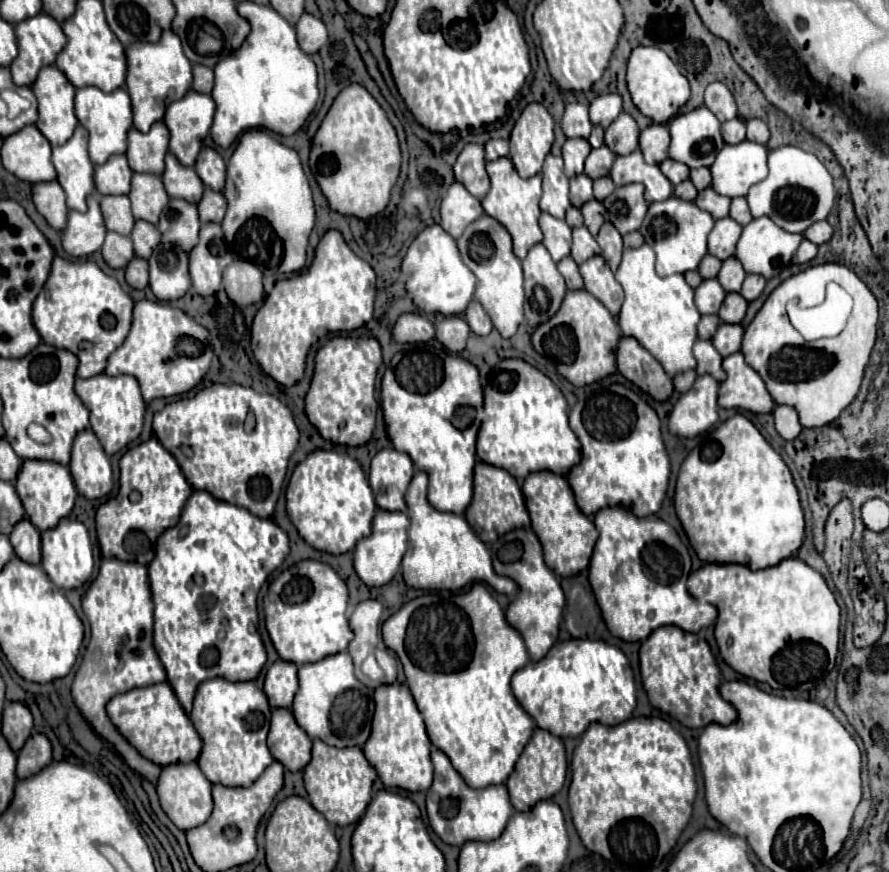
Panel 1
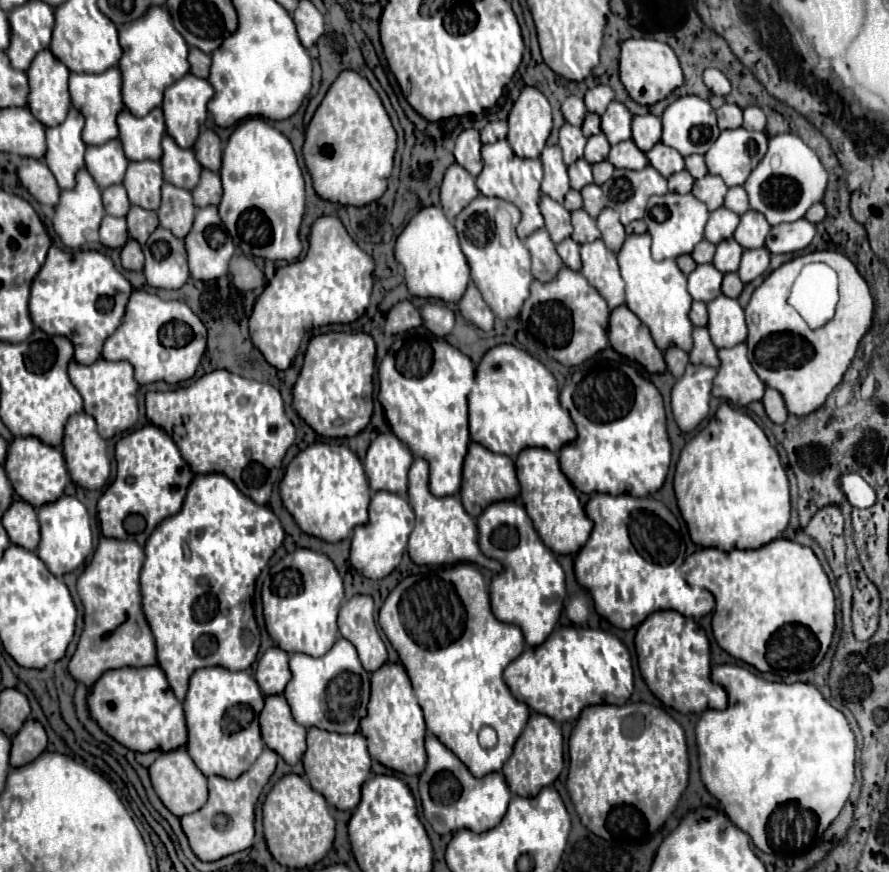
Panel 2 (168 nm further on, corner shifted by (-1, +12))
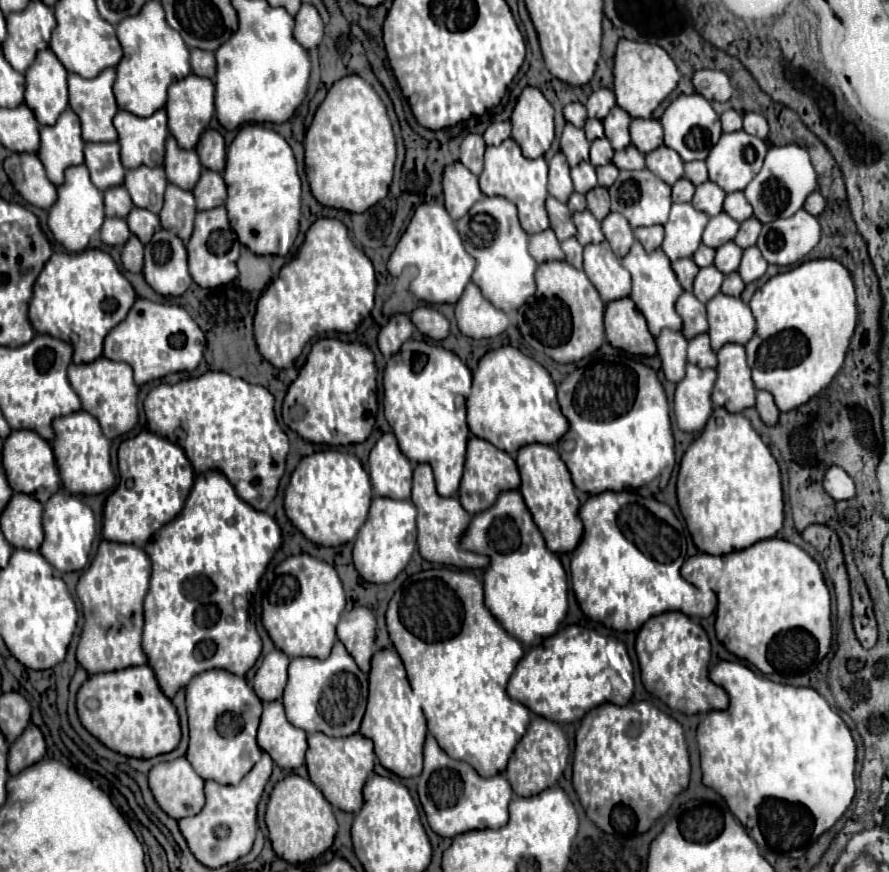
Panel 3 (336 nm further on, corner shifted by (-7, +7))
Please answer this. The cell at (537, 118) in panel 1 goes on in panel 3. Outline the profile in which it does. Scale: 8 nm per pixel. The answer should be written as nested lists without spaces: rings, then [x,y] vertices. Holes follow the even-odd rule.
[[[526,87],[512,111],[512,139],[528,159],[542,157],[554,139],[554,109],[536,87]]]

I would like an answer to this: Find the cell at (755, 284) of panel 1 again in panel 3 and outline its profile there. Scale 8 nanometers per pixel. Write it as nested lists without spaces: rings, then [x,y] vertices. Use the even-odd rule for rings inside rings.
[[[748,247],[748,249],[744,249],[738,273],[744,279],[744,283],[752,283],[752,281],[756,281],[758,277],[762,277],[766,273],[766,267],[768,267],[768,263],[760,255],[758,247]]]

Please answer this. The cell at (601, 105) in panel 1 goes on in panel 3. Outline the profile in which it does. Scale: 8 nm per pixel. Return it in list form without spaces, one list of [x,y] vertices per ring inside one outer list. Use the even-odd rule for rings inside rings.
[[[600,89],[600,91],[594,91],[588,101],[586,101],[586,111],[588,111],[588,117],[596,117],[596,119],[604,119],[610,109],[616,105],[616,97],[610,89]]]

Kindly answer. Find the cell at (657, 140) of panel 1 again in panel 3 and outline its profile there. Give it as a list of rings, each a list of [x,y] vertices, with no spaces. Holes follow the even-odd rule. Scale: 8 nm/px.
[[[632,119],[630,137],[632,137],[632,145],[640,153],[650,153],[664,143],[662,125],[656,119]]]

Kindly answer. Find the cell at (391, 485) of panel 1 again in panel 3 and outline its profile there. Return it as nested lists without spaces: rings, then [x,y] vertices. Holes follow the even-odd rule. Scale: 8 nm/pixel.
[[[384,433],[372,447],[368,471],[374,495],[390,499],[410,499],[412,465],[402,455],[392,433]]]

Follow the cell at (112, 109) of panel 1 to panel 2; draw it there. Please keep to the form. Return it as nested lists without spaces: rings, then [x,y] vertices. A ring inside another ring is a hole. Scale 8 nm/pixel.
[[[114,66],[106,72],[100,74],[70,74],[70,96],[72,96],[72,104],[76,110],[82,112],[82,116],[86,118],[86,126],[82,132],[82,140],[88,146],[102,146],[108,140],[118,138],[118,124],[116,118],[118,114],[124,110],[122,106],[122,74],[120,70]]]

